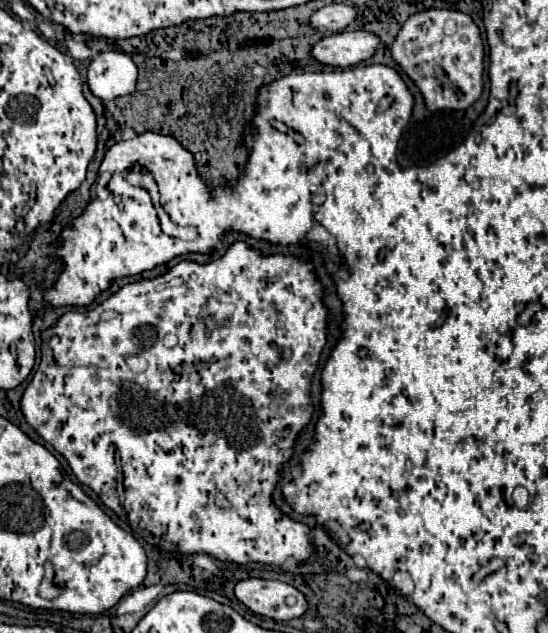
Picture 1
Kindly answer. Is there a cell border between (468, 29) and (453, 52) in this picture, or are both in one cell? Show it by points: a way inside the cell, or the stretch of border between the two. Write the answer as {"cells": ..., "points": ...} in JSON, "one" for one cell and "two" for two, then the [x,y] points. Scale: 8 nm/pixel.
{"cells":"one","points":[[472,44],[453,51]]}

